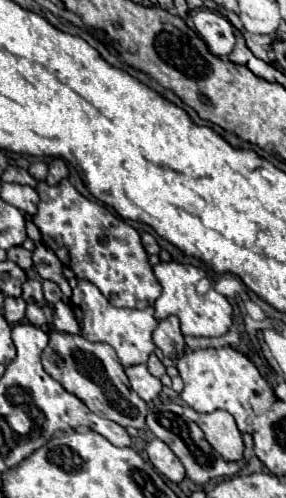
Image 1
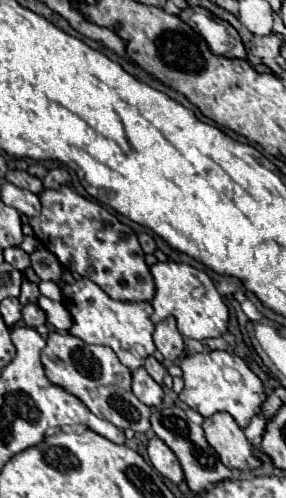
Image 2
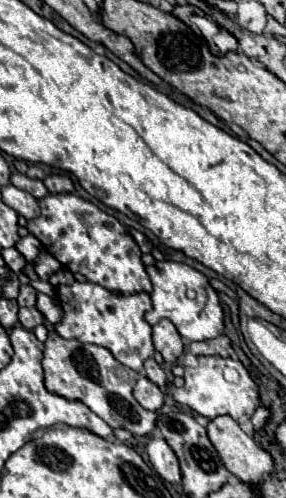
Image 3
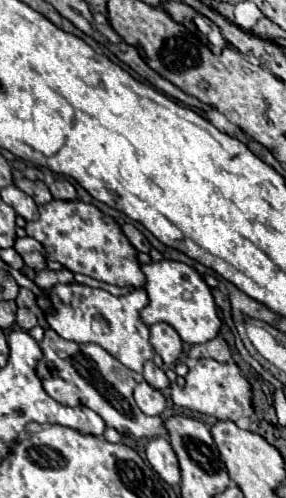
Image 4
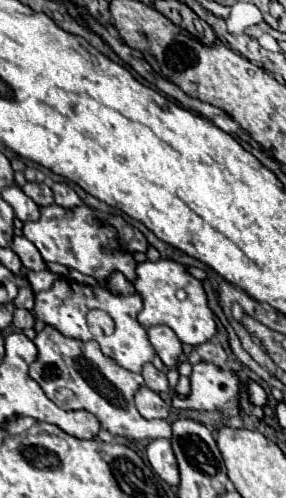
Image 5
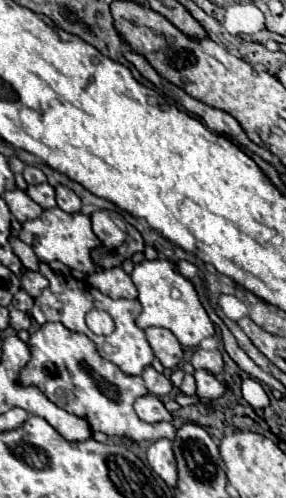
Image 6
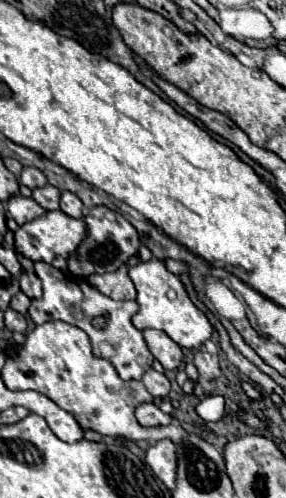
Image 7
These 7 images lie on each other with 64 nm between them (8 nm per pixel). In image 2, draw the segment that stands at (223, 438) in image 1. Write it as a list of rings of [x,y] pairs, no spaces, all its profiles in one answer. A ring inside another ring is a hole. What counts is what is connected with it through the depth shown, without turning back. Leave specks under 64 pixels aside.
[[[216,412],[202,424],[208,444],[218,452],[224,466],[232,470],[254,470],[262,460],[254,456],[248,438],[228,412]]]

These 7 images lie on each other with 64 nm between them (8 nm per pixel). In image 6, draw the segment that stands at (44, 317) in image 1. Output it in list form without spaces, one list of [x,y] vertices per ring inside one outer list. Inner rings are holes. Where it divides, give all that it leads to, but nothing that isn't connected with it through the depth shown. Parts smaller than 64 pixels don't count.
[[[10,306],[10,326],[14,330],[28,330],[30,328],[30,316],[26,312],[20,312]]]

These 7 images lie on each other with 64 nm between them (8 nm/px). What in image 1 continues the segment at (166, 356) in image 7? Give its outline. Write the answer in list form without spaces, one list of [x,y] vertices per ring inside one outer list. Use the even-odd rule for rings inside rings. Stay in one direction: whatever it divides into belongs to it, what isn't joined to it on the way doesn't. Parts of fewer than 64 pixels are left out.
[[[168,316],[158,322],[154,330],[154,344],[164,352],[168,358],[180,358],[184,354],[184,336],[180,332],[180,322],[176,316]]]

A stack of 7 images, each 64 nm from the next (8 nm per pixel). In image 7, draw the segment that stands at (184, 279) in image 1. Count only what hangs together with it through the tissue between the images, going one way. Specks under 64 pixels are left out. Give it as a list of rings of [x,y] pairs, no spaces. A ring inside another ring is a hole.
[[[152,258],[148,262],[140,262],[130,268],[128,276],[136,286],[136,302],[140,306],[140,310],[132,316],[132,324],[138,330],[162,330],[182,348],[200,348],[212,336],[212,326],[208,318],[192,304],[178,276],[168,272],[162,260]]]

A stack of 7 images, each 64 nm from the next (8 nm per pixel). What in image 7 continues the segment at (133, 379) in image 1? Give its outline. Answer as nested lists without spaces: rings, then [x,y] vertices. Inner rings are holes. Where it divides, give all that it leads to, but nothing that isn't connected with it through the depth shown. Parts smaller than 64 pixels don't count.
[[[140,404],[136,408],[136,420],[140,426],[144,428],[152,428],[152,426],[166,426],[172,422],[172,418],[168,414],[164,414],[156,404]]]

